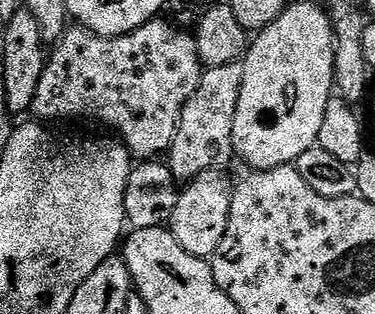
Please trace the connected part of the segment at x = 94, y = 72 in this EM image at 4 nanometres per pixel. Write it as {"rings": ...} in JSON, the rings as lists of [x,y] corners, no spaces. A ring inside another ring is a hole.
{"rings":[[[156,16],[150,22],[146,22],[143,26],[137,28],[128,34],[122,34],[116,38],[102,38],[92,32],[92,30],[84,30],[82,26],[75,24],[67,28],[54,39],[51,52],[46,55],[43,63],[43,71],[40,72],[40,80],[36,86],[35,95],[32,98],[30,113],[35,113],[40,123],[48,124],[47,122],[96,122],[99,126],[108,126],[112,130],[112,135],[117,136],[118,141],[122,142],[132,155],[139,160],[151,160],[159,153],[170,151],[171,142],[175,138],[175,133],[179,127],[179,117],[183,114],[184,108],[187,106],[188,100],[192,98],[199,87],[199,80],[203,77],[204,67],[201,65],[198,48],[195,44],[194,33],[178,30],[171,22],[166,22],[163,16]]]}

